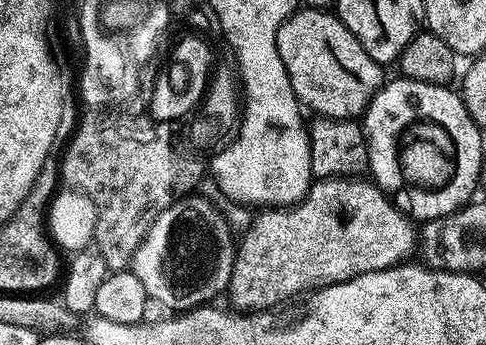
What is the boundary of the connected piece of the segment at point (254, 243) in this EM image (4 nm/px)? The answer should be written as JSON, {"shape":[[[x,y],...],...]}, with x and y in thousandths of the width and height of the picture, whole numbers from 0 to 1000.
{"shape":[[[698,513],[691,519],[656,519],[640,528],[638,557],[634,557],[619,588],[607,588],[595,600],[558,600],[539,606],[529,614],[514,638],[514,655],[504,661],[500,687],[486,716],[486,757],[477,780],[477,803],[469,835],[469,858],[484,893],[500,907],[521,907],[527,901],[556,901],[572,890],[578,878],[595,872],[603,855],[613,855],[619,843],[636,846],[640,838],[656,832],[673,832],[685,820],[706,820],[724,803],[741,803],[749,791],[765,791],[782,780],[798,780],[800,774],[817,774],[829,757],[842,754],[844,739],[852,728],[852,681],[856,693],[856,658],[848,643],[846,626],[817,586],[809,588],[805,568],[788,554],[776,530],[753,513]]]}

